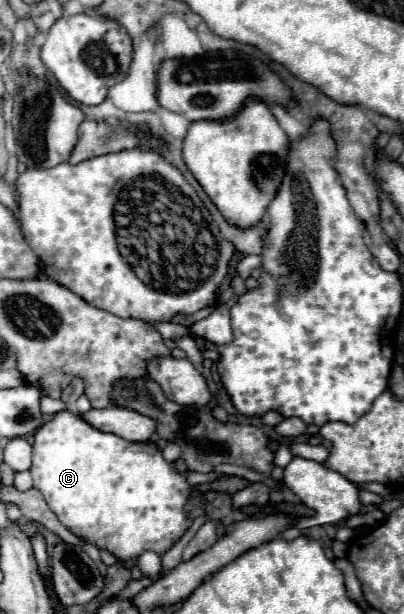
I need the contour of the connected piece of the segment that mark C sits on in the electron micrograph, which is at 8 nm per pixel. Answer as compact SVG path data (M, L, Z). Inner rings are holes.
M61 411L39 427L29 473L33 487L43 493L65 527L99 549L111 551L127 569L135 567L145 551L167 553L191 525L185 513L191 485L185 473L163 459L157 441L133 443L95 431L71 411Z

